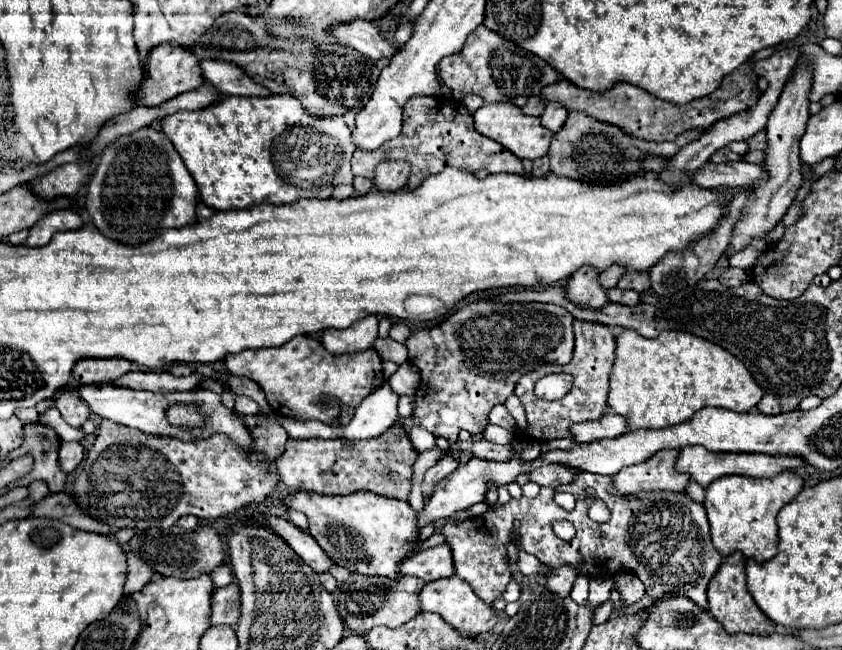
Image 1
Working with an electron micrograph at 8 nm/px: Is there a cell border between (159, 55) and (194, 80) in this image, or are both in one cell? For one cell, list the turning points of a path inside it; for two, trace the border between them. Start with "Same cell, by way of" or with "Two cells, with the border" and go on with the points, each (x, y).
Same cell, by way of (173, 69)

